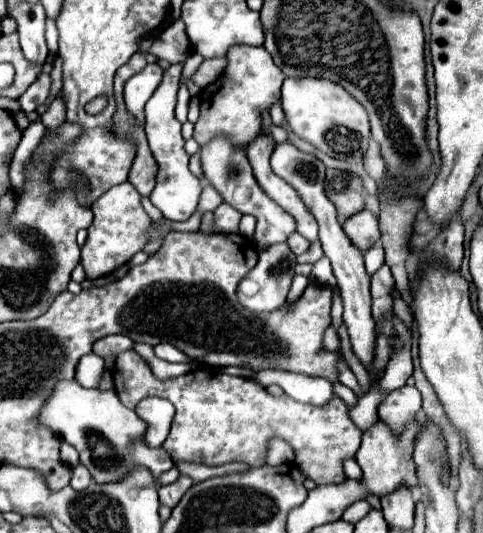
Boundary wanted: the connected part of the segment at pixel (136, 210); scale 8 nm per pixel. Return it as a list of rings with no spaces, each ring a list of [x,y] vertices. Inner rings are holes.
[[[117,184],[109,188],[103,196],[99,196],[91,206],[95,220],[89,226],[89,236],[81,248],[81,264],[85,268],[87,278],[95,280],[111,274],[119,266],[127,264],[151,238],[151,218],[141,206],[141,196],[133,188],[133,184]]]

